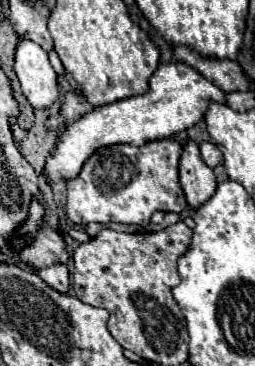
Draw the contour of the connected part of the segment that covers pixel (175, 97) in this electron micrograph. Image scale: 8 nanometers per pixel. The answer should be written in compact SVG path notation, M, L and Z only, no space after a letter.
M184 62L160 64L154 76L150 78L148 92L106 106L98 106L96 110L92 110L92 114L86 114L76 124L68 126L62 132L56 148L50 152L50 158L46 160L44 166L44 174L50 180L68 180L74 178L80 172L82 164L88 160L88 156L102 146L112 146L122 142L142 146L144 142L184 132L204 116L210 100L226 102L226 92Z

